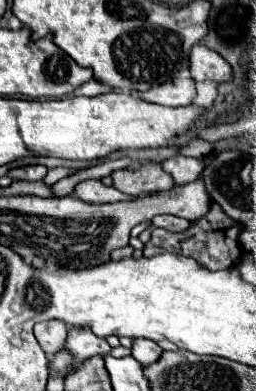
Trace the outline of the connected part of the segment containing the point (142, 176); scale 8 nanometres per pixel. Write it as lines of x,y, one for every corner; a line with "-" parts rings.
145,165
137,171
117,169
111,173
113,187
131,195
151,195
155,191
167,191
173,187
173,179
161,169
161,165

